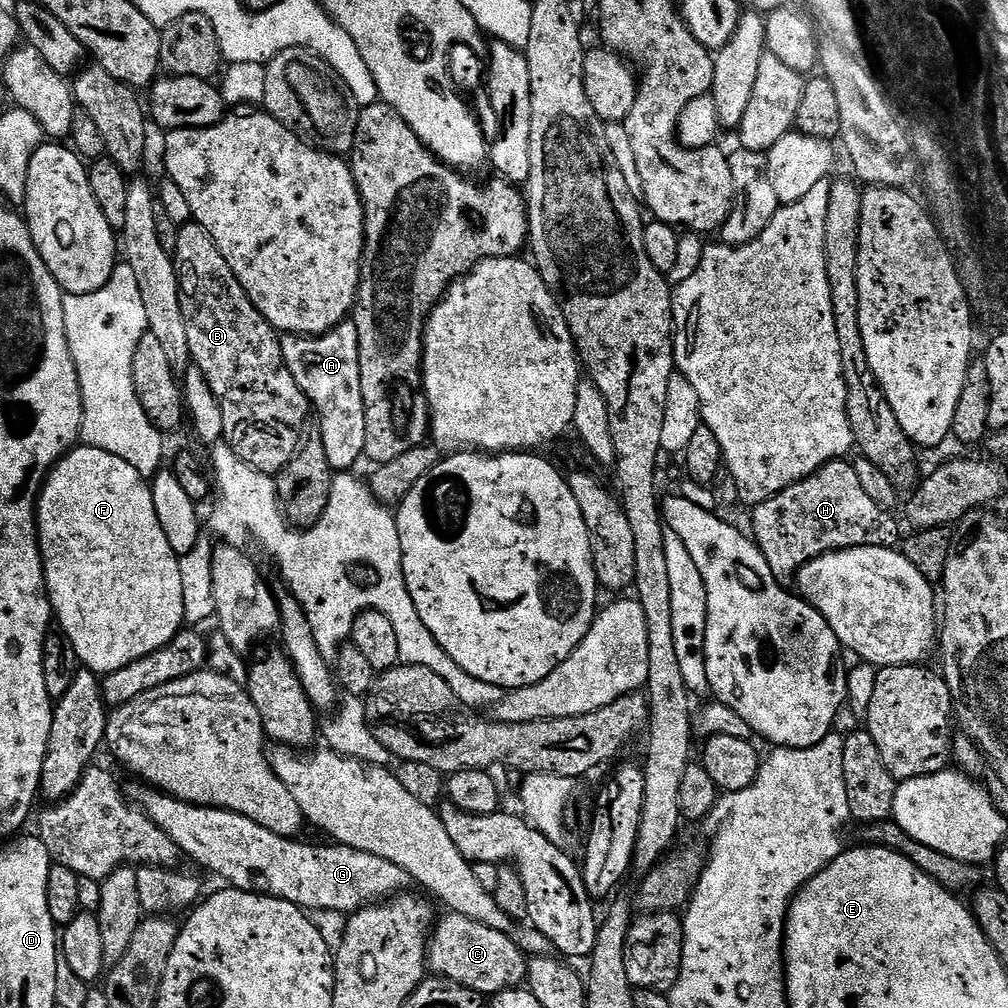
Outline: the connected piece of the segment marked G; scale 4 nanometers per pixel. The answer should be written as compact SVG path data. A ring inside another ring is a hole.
M132 782L136 784L127 785L126 795L133 804L137 804L142 811L144 811L150 818L150 822L154 822L154 826L158 826L158 830L166 830L166 834L170 834L170 838L177 846L179 846L181 853L185 857L188 856L192 860L197 860L202 867L208 872L213 872L216 876L221 876L231 887L241 888L243 892L253 891L259 886L265 896L277 896L286 902L296 904L299 908L307 910L309 913L317 914L316 912L344 912L343 914L351 914L357 912L358 909L371 906L385 898L391 898L397 894L403 893L405 890L411 889L414 882L406 874L406 870L402 870L402 866L394 866L394 862L386 862L386 858L378 858L378 854L366 854L366 850L354 850L345 844L338 844L335 842L324 842L328 844L303 844L300 838L280 837L258 822L252 821L250 818L231 812L228 808L205 808L203 804L187 804L186 801L178 799L176 796L169 796L168 793L160 791L158 788L153 788L143 782Z

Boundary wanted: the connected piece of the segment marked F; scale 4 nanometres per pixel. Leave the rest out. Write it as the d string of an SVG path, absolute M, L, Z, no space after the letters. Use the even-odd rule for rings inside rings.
M77 446L64 455L49 472L48 479L40 489L36 502L36 535L40 537L40 557L44 563L44 581L48 587L48 600L52 603L52 615L55 623L60 624L62 630L66 630L66 638L70 638L74 645L74 654L87 671L107 674L122 670L122 666L130 666L130 662L138 662L138 658L146 658L146 654L154 654L154 650L165 648L185 627L180 557L166 539L162 522L158 522L151 483L142 474L138 474L138 470L130 466L130 462L122 462L118 454L106 454L106 450Z

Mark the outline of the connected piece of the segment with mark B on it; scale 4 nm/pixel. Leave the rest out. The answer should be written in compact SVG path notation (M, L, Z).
M189 222L178 228L174 259L178 265L180 301L182 302L182 314L186 318L186 339L190 341L192 364L204 375L206 382L210 386L210 390L214 394L214 398L218 398L218 402L222 406L222 426L224 427L223 443L229 444L234 450L234 454L238 454L238 458L242 458L242 462L246 462L255 472L278 473L296 457L297 451L302 443L300 431L304 428L304 419L310 416L309 402L302 394L298 382L294 382L294 374L290 374L290 370L282 358L280 336L276 329L270 327L266 322L266 318L262 318L262 314L258 314L254 302L250 302L250 298L246 294L246 290L242 290L238 278L234 278L234 270L230 270L226 258L222 258L222 254L216 249L214 238L210 238L210 234L201 224Z

